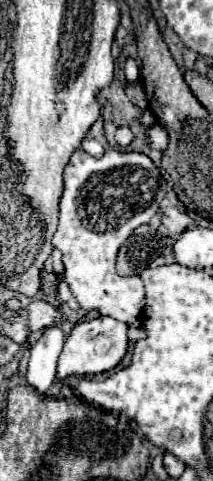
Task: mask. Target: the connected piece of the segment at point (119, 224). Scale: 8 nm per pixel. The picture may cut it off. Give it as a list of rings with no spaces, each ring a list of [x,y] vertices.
[[[84,150],[74,152],[64,170],[60,224],[52,244],[62,252],[64,280],[84,310],[96,310],[128,326],[140,320],[146,304],[140,276],[120,278],[114,264],[122,242],[160,210],[164,196],[166,180],[144,154],[106,150],[102,158],[94,158]]]

